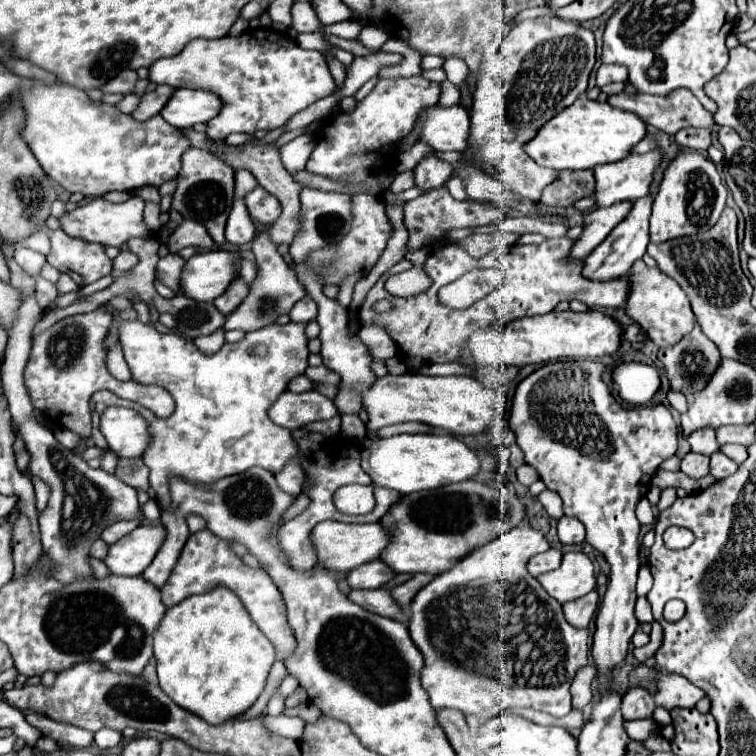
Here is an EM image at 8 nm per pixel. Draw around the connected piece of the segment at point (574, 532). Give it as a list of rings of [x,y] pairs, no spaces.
[[[563,516],[563,518],[559,520],[557,530],[559,530],[559,540],[561,540],[563,544],[579,544],[579,542],[585,540],[585,528],[583,528],[583,524],[581,524],[579,520],[575,520],[575,518]]]

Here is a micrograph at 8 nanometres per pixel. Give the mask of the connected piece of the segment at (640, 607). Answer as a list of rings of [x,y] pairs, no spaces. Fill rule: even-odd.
[[[637,598],[637,604],[635,604],[635,618],[639,622],[653,622],[653,614],[651,614],[651,606],[645,598]]]

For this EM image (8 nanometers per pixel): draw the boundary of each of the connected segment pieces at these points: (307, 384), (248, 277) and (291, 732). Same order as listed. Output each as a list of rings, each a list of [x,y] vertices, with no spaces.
[[[297,376],[297,378],[293,378],[289,382],[289,388],[287,390],[291,390],[291,392],[307,392],[307,390],[313,390],[313,386],[315,384],[307,376]]]
[[[242,259],[240,264],[242,267],[240,270],[240,274],[242,275],[247,286],[250,287],[257,274],[256,266],[253,262],[247,259]]]
[[[265,716],[265,726],[285,738],[293,738],[299,740],[299,736],[303,734],[305,722],[301,718],[291,718],[291,716]]]

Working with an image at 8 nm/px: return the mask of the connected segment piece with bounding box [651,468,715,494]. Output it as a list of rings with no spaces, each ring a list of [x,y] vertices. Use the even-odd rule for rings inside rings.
[[[658,469],[651,479],[651,484],[661,489],[666,487],[683,488],[693,494],[693,492],[699,492],[699,490],[705,490],[707,486],[711,486],[715,482],[713,476],[705,476],[705,478],[699,478],[699,480],[691,480],[681,471],[669,472],[663,469]]]

